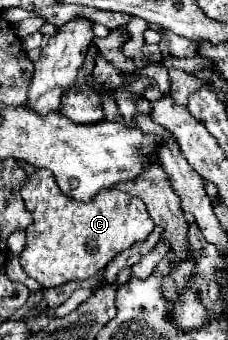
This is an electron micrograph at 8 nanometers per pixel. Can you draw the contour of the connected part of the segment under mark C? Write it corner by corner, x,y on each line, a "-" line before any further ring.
51,171
29,175
21,189
21,197
27,211
33,215
33,223
25,231
27,245
19,259
25,273
43,287
95,277
115,255
129,249
133,243
147,239
155,227
141,199
111,189
101,191
95,203
75,203
75,199
61,193

